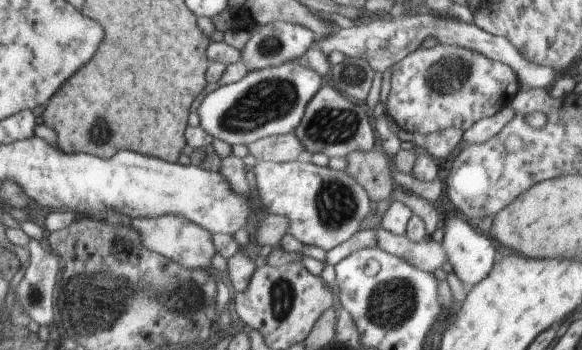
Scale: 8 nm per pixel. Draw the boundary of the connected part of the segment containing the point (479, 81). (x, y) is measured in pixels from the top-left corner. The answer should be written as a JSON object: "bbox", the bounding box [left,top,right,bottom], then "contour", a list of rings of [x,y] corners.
{"bbox":[386,45,519,135],"contour":[[[437,45],[429,49],[417,48],[392,67],[391,90],[387,96],[386,114],[407,133],[429,135],[449,128],[465,133],[475,122],[494,116],[509,105],[519,90],[519,82],[511,66],[491,60],[479,52],[456,45]]]}

